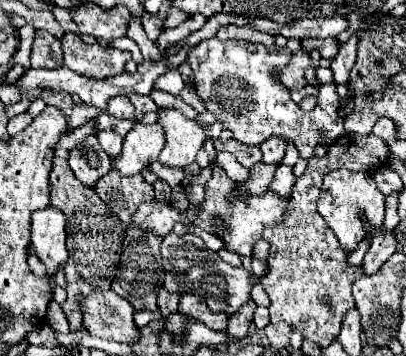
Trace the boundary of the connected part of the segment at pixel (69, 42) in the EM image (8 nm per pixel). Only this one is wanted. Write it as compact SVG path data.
M65 32L61 38L61 46L63 46L63 64L75 70L77 74L93 78L123 73L125 64L132 58L131 53L127 51L115 56L115 50L108 50L99 44L87 44L75 32Z

